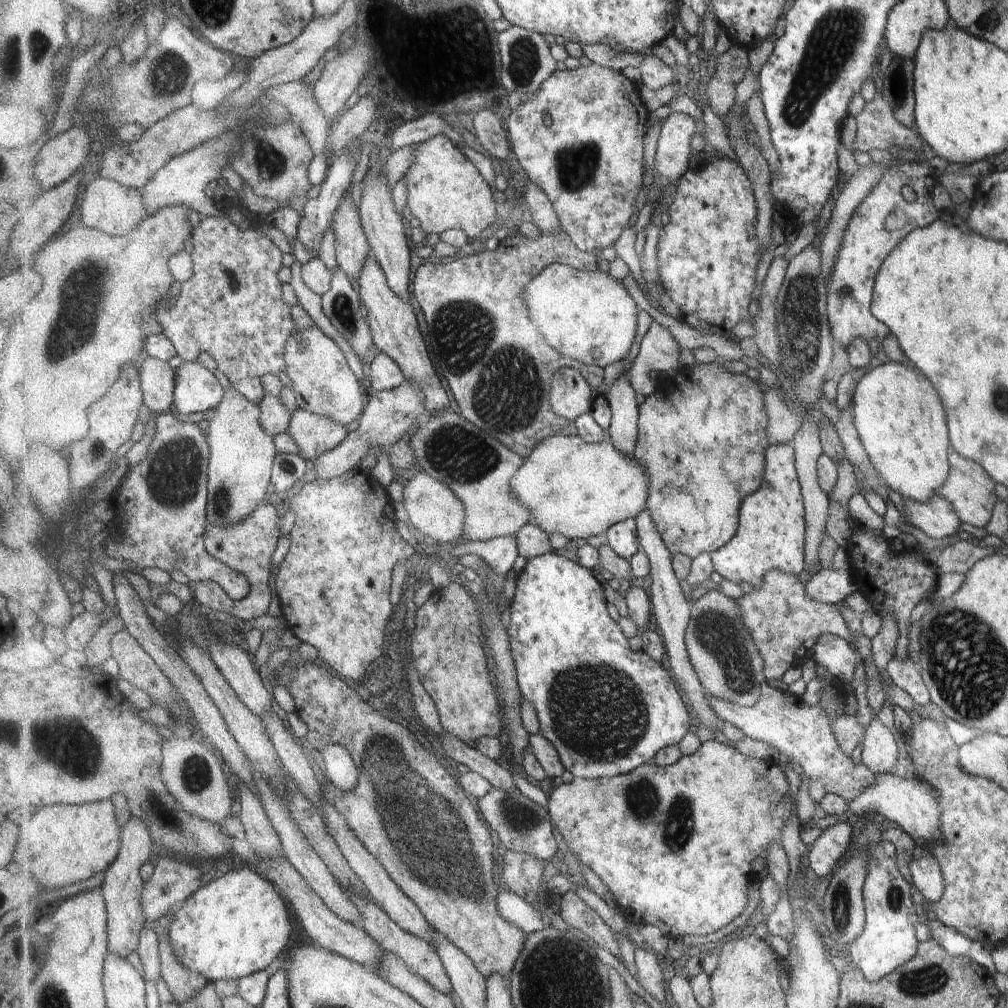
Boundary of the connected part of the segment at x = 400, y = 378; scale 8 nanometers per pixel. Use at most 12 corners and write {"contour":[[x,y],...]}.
{"contour":[[388,354],[370,360],[367,386],[388,391],[406,381],[403,369]]}

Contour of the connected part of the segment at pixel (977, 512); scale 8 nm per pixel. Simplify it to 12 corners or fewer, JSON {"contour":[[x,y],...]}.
{"contour":[[949,448],[936,490],[956,517],[984,527],[997,501],[993,480]]}

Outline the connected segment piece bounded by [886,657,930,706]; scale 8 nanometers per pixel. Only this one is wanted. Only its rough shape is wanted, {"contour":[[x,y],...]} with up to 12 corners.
{"contour":[[891,657],[886,674],[919,706],[930,703],[918,666]]}

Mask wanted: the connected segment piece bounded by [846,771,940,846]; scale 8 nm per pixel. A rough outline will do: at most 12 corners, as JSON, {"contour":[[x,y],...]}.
{"contour":[[891,771],[846,803],[877,812],[915,844],[939,842],[938,792]]}

